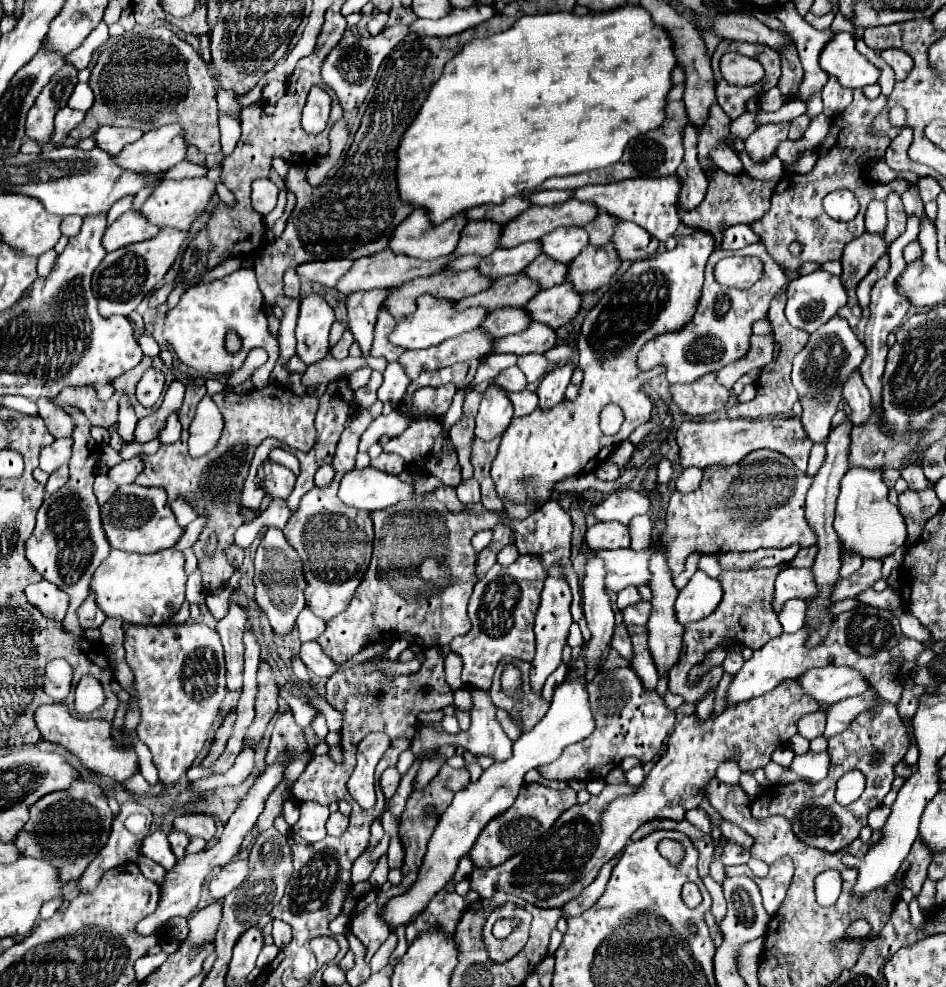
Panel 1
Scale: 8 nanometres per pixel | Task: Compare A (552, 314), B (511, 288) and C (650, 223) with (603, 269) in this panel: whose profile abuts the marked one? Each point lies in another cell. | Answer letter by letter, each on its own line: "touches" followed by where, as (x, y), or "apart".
A: touches (573, 287)
B: apart
C: apart

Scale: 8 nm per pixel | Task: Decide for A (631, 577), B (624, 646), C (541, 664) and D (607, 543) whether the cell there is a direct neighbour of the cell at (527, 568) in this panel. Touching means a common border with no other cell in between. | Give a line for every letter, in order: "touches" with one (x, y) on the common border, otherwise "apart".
A: apart
B: apart
C: touches (534, 617)
D: apart

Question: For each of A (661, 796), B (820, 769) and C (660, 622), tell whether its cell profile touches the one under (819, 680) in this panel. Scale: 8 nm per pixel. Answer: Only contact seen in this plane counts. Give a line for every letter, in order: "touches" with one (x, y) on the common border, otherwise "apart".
A: touches (808, 695)
B: apart
C: apart

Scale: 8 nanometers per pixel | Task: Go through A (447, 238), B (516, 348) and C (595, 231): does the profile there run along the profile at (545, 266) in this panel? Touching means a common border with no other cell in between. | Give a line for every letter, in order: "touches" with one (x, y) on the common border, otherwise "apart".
A: apart
B: apart
C: apart

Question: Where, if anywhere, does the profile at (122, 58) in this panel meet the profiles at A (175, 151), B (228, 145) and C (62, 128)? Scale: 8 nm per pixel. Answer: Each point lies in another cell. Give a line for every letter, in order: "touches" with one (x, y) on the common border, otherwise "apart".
A: touches (169, 124)
B: touches (219, 134)
C: touches (78, 123)

